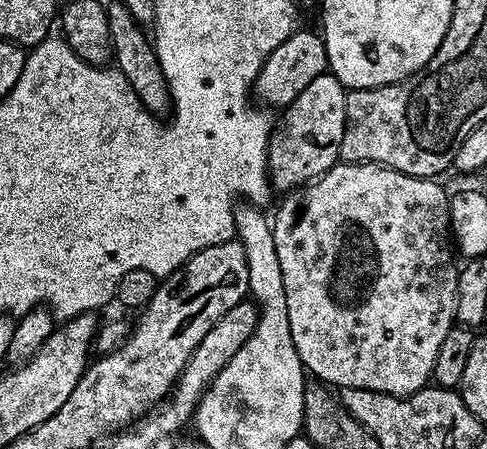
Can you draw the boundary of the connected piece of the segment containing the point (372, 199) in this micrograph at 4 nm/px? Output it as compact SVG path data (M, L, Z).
M338 161L304 192L304 194L306 193L305 208L302 209L297 223L293 220L293 207L289 203L283 204L278 209L277 216L272 216L271 226L273 228L273 236L275 237L275 253L279 253L279 269L283 269L283 289L287 293L287 317L291 321L291 341L295 341L295 349L299 353L301 364L305 366L306 372L314 380L320 381L325 385L332 385L331 383L334 383L334 388L337 389L354 387L355 389L367 389L368 391L387 393L388 395L404 396L415 394L416 391L421 390L422 387L426 386L432 380L433 366L435 365L435 356L439 353L439 345L443 345L443 337L447 337L449 330L455 326L457 317L457 272L459 270L458 264L456 262L453 264L455 251L451 246L451 228L449 226L449 200L451 195L450 192L445 192L437 182L438 180L436 178L420 179L419 177L408 175L402 171L396 171L390 167L382 167L380 163L346 163L344 161Z

